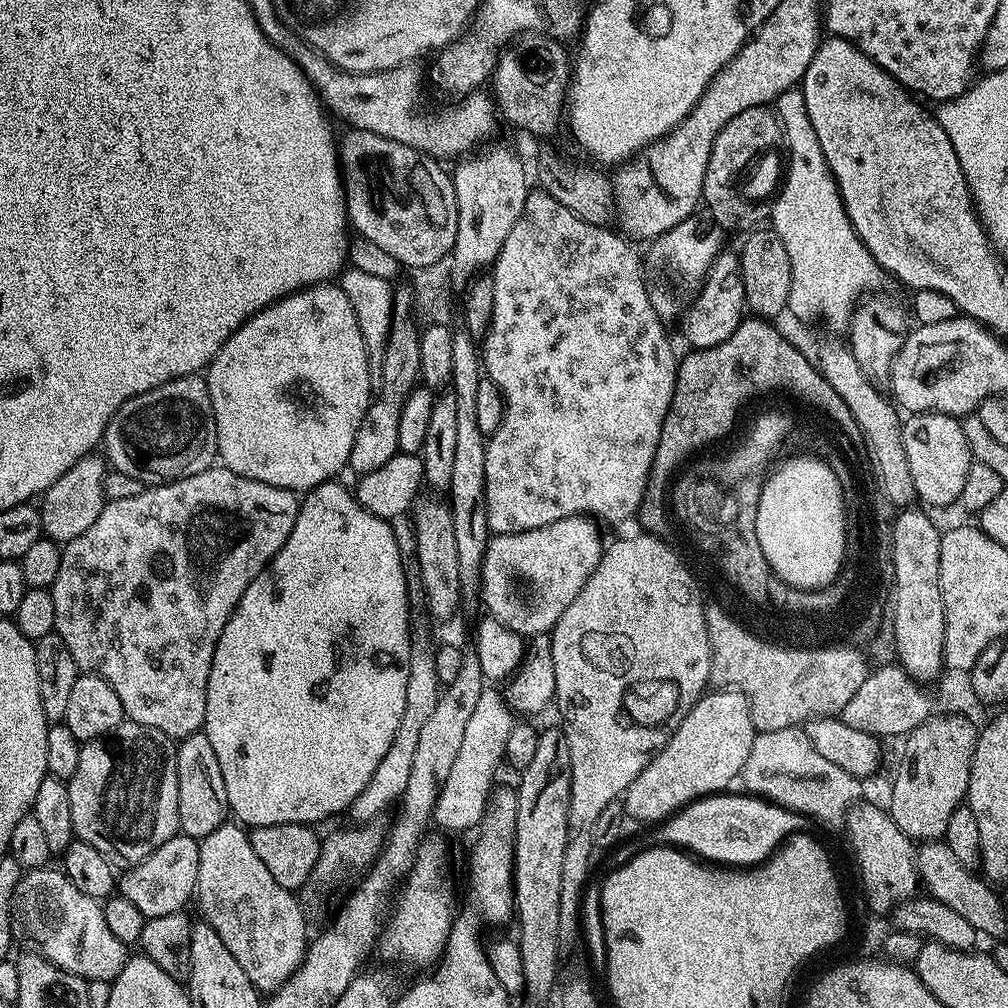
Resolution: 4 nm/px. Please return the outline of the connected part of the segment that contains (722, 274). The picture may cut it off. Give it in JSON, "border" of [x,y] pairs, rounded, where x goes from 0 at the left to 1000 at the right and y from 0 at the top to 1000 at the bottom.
{"border":[[[715,249],[711,254],[710,261],[702,269],[697,288],[690,293],[690,299],[679,309],[674,318],[675,325],[679,328],[680,335],[687,340],[688,346],[703,345],[720,339],[720,335],[724,335],[724,331],[728,331],[735,317],[739,316],[740,303],[734,256],[729,249],[722,249]]]}

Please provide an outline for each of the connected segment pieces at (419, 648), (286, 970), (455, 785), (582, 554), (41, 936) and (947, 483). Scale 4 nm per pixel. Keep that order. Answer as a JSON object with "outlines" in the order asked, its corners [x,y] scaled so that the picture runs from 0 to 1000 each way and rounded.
{"outlines":[[[[421,619],[412,620],[409,632],[409,652],[407,653],[407,673],[403,677],[403,704],[399,704],[399,716],[395,720],[395,728],[391,728],[391,736],[387,736],[387,744],[383,744],[383,752],[375,756],[375,764],[371,764],[371,772],[355,788],[355,792],[349,797],[347,809],[358,815],[369,815],[374,812],[380,802],[385,802],[394,797],[400,791],[403,784],[403,775],[407,773],[407,760],[411,757],[411,747],[415,740],[415,731],[419,720],[431,708],[431,700],[435,696],[438,683],[433,668],[433,655],[430,646],[425,645],[425,633],[427,637],[427,623]]],[[[223,815],[217,817],[207,829],[198,834],[198,858],[194,872],[194,885],[198,889],[198,901],[201,912],[224,935],[224,942],[236,950],[236,958],[244,962],[244,970],[259,986],[269,986],[279,975],[288,971],[302,953],[302,945],[308,936],[306,917],[302,914],[303,902],[299,894],[294,893],[287,882],[276,879],[268,863],[260,859],[256,847],[252,847],[252,839],[248,839],[246,825],[237,816]]],[[[482,683],[462,716],[457,743],[446,762],[445,771],[439,777],[433,806],[432,818],[456,823],[471,822],[478,814],[489,781],[488,774],[494,758],[500,754],[502,735],[510,717],[509,707],[502,699],[499,689],[493,685]]],[[[563,512],[554,518],[546,518],[537,524],[521,528],[502,528],[487,533],[478,554],[475,590],[480,591],[483,606],[495,619],[501,619],[508,627],[521,633],[531,633],[543,628],[554,617],[558,605],[569,597],[573,585],[585,573],[597,551],[592,517],[578,512]]],[[[52,859],[34,861],[21,868],[18,879],[12,888],[12,928],[17,934],[25,933],[33,937],[35,943],[54,958],[69,966],[79,968],[84,974],[88,972],[114,972],[121,958],[127,952],[128,941],[105,919],[105,911],[100,894],[81,887],[73,880],[73,875],[63,869],[63,864],[52,862]]],[[[930,409],[902,412],[895,421],[895,438],[899,442],[899,458],[903,460],[903,474],[907,476],[912,499],[922,500],[917,501],[922,505],[947,501],[954,490],[958,470],[966,459],[952,417]]]]}

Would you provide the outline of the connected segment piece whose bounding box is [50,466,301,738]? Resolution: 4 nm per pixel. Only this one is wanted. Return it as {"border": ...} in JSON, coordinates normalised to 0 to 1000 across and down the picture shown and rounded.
{"border":[[[211,462],[204,466],[200,466],[196,470],[192,470],[191,472],[182,471],[178,476],[144,483],[143,488],[137,490],[133,494],[107,496],[106,499],[104,499],[101,510],[97,510],[97,515],[93,518],[93,522],[89,522],[89,526],[85,526],[85,530],[77,530],[77,534],[73,534],[68,540],[63,541],[60,549],[60,561],[58,562],[58,573],[54,573],[54,577],[50,584],[54,595],[54,626],[56,626],[56,628],[62,633],[62,637],[65,637],[65,645],[69,645],[69,653],[73,653],[76,664],[83,669],[100,671],[113,685],[113,688],[117,688],[117,696],[121,696],[121,704],[123,705],[124,711],[126,711],[130,717],[155,722],[162,730],[168,732],[182,732],[199,725],[202,720],[202,713],[204,712],[206,674],[208,673],[208,665],[210,664],[212,645],[216,641],[216,633],[220,633],[220,625],[224,621],[224,617],[230,611],[230,606],[236,601],[240,589],[244,589],[244,581],[248,581],[248,577],[252,577],[252,573],[255,569],[270,557],[272,550],[276,550],[276,546],[280,546],[284,534],[288,534],[288,526],[292,526],[292,518],[296,514],[298,497],[299,493],[293,488],[289,488],[283,484],[277,484],[276,482],[268,482],[264,478],[252,478],[248,474],[240,474],[236,470],[232,470],[227,464],[221,462]]]}

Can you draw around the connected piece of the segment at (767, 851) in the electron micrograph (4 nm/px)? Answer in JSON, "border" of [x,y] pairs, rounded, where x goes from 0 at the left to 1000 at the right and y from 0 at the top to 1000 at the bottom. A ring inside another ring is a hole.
{"border":[[[707,788],[680,799],[657,819],[660,819],[657,823],[658,834],[704,855],[746,859],[759,854],[778,833],[795,824],[797,817],[800,817],[793,807],[765,795],[741,789],[722,789]]]}

